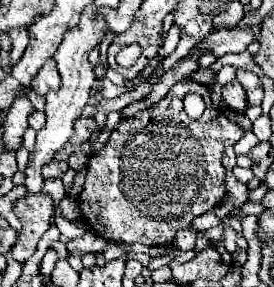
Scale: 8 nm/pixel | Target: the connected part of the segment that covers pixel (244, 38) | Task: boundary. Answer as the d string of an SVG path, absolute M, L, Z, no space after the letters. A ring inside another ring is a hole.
M224 29L224 31L214 31L206 41L202 41L202 45L222 57L226 53L242 53L246 51L246 47L256 39L252 29Z

